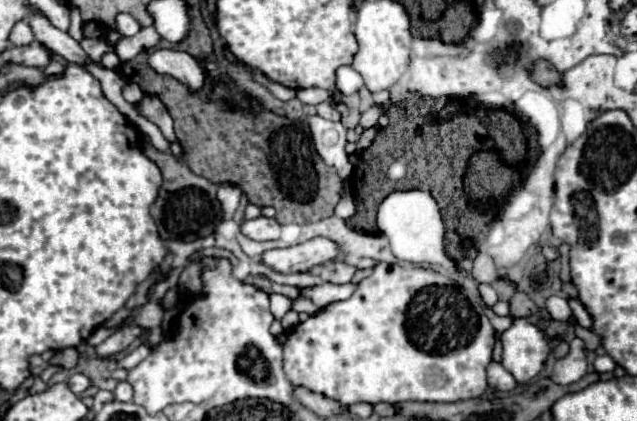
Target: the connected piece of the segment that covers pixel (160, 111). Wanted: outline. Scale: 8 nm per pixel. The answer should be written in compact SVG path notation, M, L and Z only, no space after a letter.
M145 96L137 106L135 106L145 118L149 118L153 124L157 124L163 132L163 136L169 140L169 142L179 142L177 136L175 136L175 130L173 130L173 120L171 120L171 114L167 112L165 104L157 98L157 96Z

